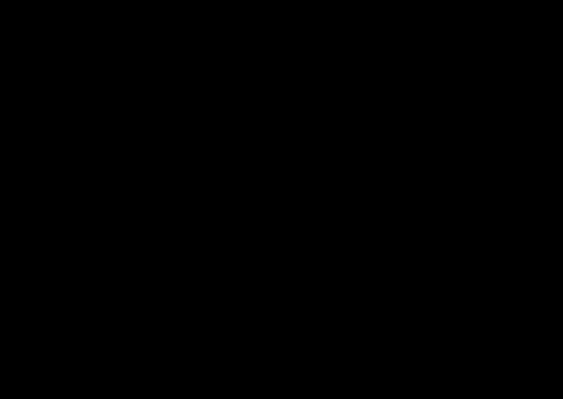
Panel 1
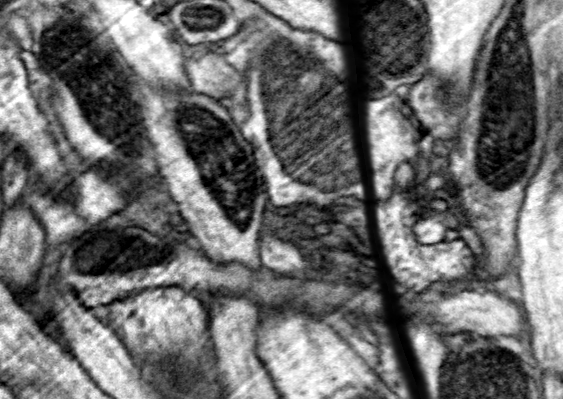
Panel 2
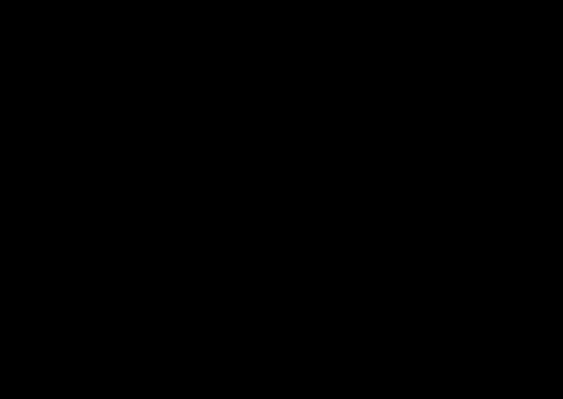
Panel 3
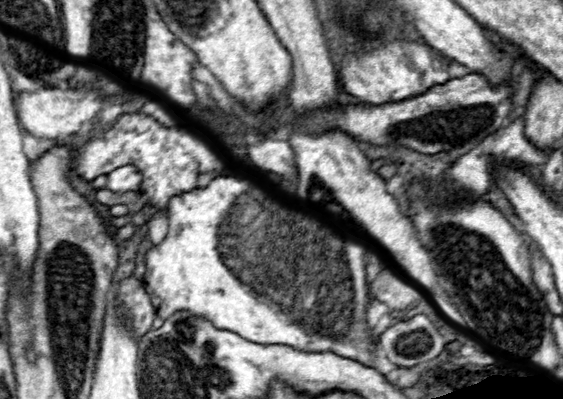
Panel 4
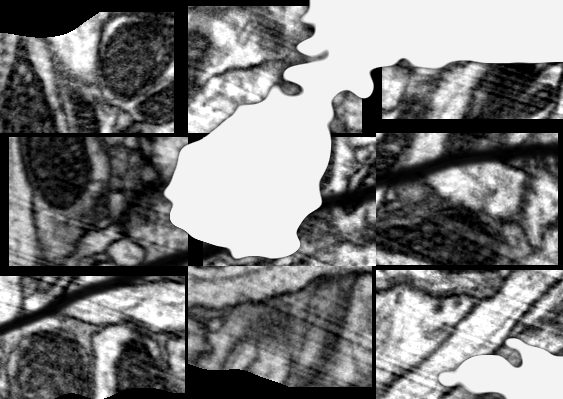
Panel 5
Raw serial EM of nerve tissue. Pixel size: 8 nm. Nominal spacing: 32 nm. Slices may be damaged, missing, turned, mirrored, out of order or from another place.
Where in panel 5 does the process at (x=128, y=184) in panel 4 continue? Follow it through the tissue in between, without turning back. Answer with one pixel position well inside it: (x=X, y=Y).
(x=123, y=252)

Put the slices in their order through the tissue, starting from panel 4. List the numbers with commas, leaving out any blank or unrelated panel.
4, 2, 5

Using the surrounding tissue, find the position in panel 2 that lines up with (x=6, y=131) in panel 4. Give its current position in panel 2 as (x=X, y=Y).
(x=538, y=306)

